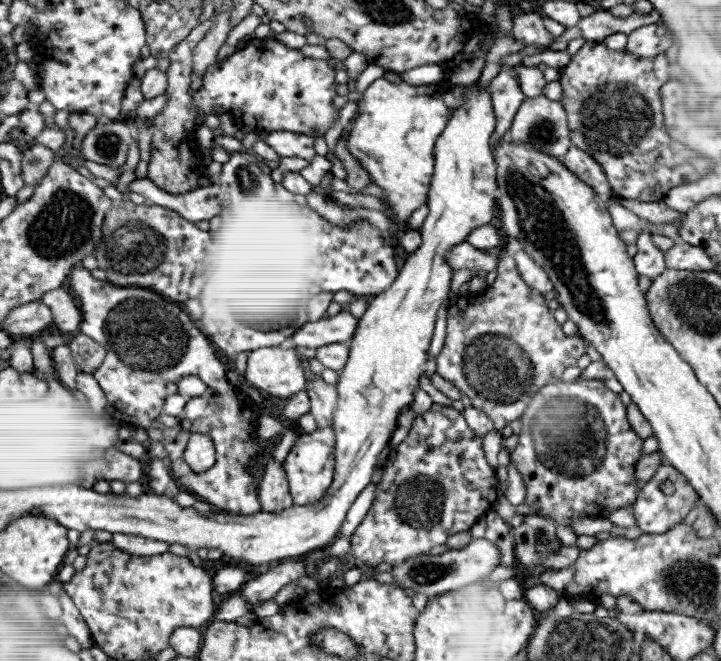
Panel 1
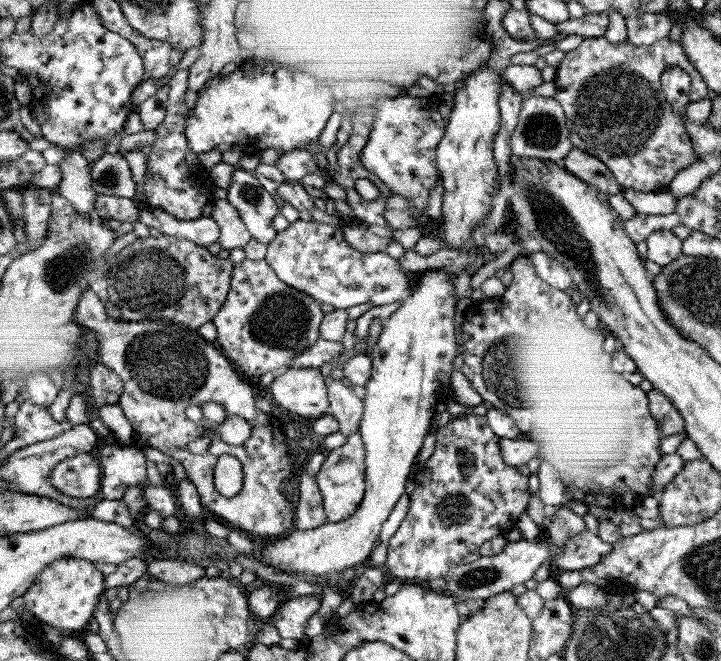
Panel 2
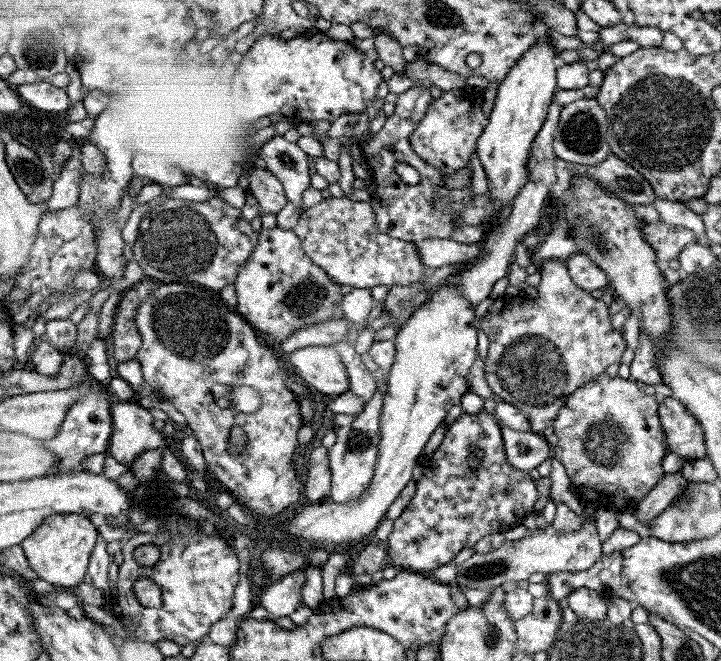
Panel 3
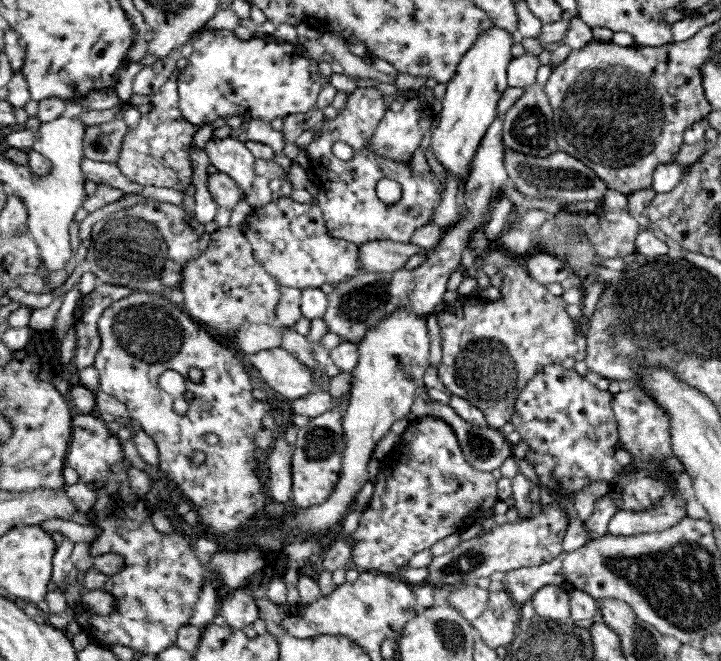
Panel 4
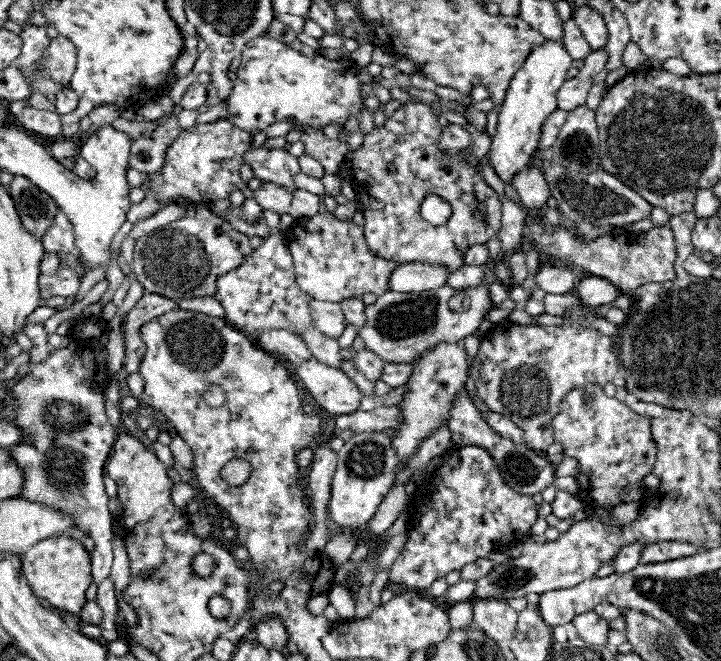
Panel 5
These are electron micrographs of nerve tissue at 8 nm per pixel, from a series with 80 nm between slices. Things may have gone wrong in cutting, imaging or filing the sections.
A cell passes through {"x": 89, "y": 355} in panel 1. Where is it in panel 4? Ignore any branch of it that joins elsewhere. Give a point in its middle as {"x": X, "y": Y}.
{"x": 87, "y": 314}

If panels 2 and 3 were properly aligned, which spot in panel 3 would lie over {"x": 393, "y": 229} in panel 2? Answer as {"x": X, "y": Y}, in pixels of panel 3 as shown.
{"x": 428, "y": 216}

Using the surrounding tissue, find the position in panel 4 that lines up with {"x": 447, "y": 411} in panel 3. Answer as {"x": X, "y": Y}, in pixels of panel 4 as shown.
{"x": 406, "y": 411}

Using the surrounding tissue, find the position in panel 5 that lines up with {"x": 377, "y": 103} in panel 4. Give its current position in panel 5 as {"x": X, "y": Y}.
{"x": 428, "y": 122}

